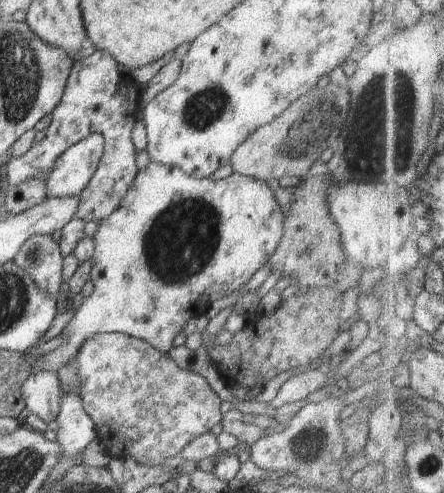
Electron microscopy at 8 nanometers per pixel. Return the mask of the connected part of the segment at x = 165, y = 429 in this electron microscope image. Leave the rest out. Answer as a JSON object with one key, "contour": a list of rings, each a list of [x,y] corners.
{"contour":[[[105,333],[89,337],[81,347],[79,353],[75,357],[75,369],[77,377],[79,377],[80,397],[82,398],[83,410],[91,417],[95,425],[96,437],[99,442],[103,444],[106,455],[113,459],[129,459],[133,463],[145,465],[145,467],[161,467],[165,466],[166,459],[175,457],[183,451],[183,447],[195,441],[195,437],[205,435],[207,432],[215,432],[220,426],[221,422],[221,409],[220,403],[222,402],[217,393],[211,389],[207,381],[193,371],[183,370],[169,357],[168,353],[161,354],[155,347],[152,347],[147,341],[138,339],[123,333]]]}

